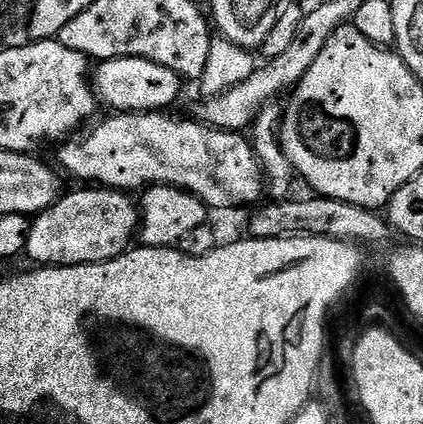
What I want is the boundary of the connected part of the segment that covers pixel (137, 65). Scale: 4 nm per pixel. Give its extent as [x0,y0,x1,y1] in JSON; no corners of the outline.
[92,58,183,113]

